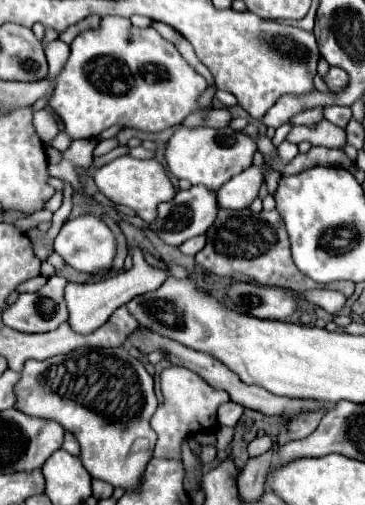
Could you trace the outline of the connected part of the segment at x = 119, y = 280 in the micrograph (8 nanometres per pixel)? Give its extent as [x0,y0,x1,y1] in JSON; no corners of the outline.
[65,244,167,333]

